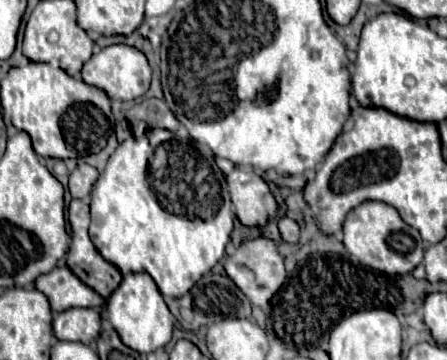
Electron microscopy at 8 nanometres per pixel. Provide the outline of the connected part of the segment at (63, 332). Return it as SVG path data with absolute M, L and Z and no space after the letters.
M69 308L53 316L53 332L59 340L91 344L101 330L99 312L93 308Z

